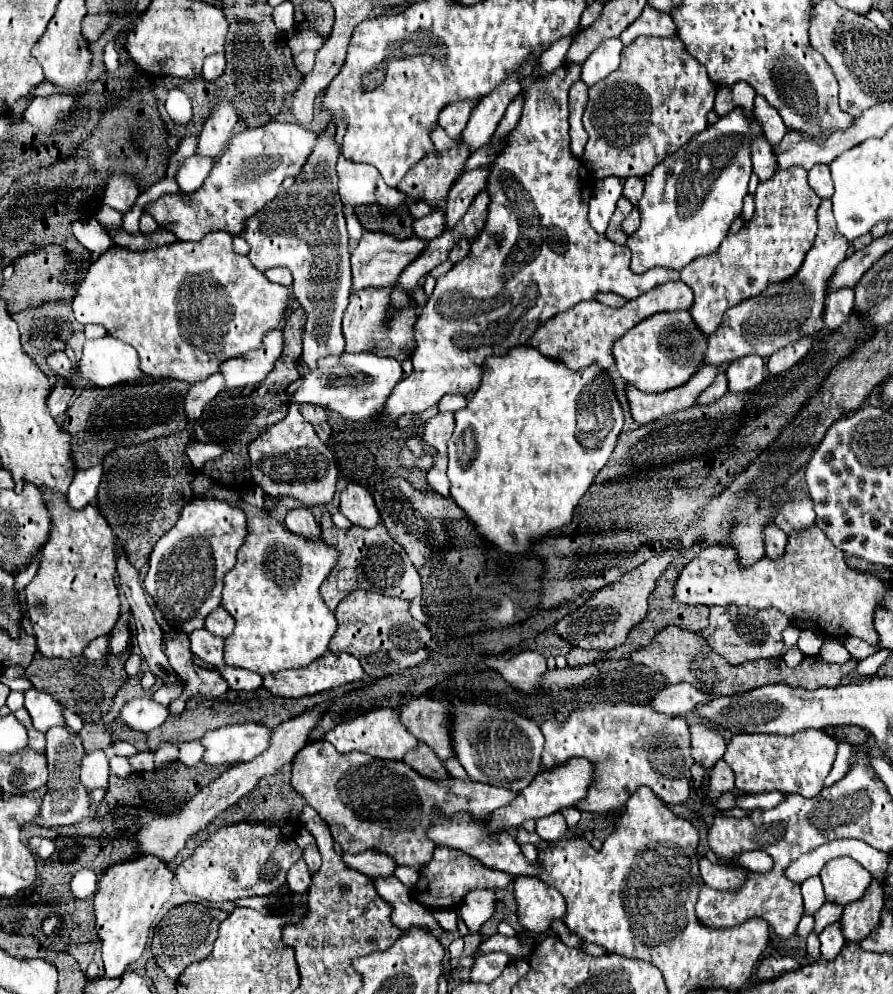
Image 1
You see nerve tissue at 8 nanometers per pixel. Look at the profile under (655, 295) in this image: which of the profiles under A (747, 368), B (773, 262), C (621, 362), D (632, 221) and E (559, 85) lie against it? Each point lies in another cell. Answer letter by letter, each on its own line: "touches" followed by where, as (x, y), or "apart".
A: apart
B: touches (690, 289)
C: touches (635, 325)
D: apart
E: touches (558, 313)

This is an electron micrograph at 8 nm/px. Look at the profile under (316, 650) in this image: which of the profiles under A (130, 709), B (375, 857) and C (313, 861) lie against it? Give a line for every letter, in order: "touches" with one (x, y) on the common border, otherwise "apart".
A: apart
B: apart
C: apart

